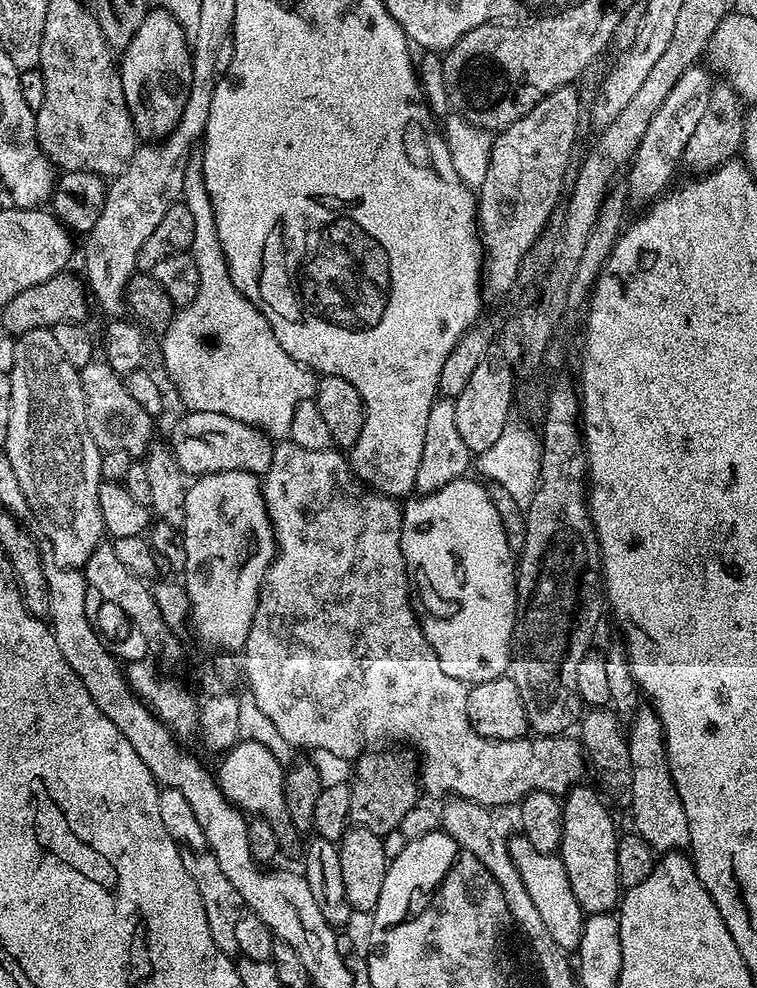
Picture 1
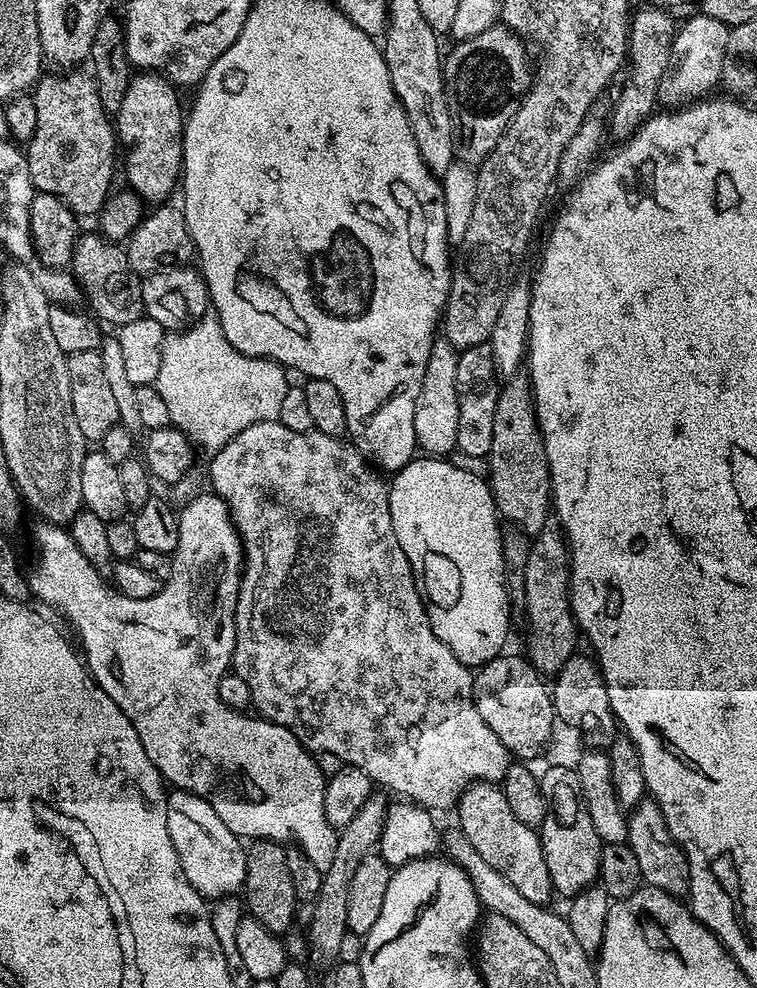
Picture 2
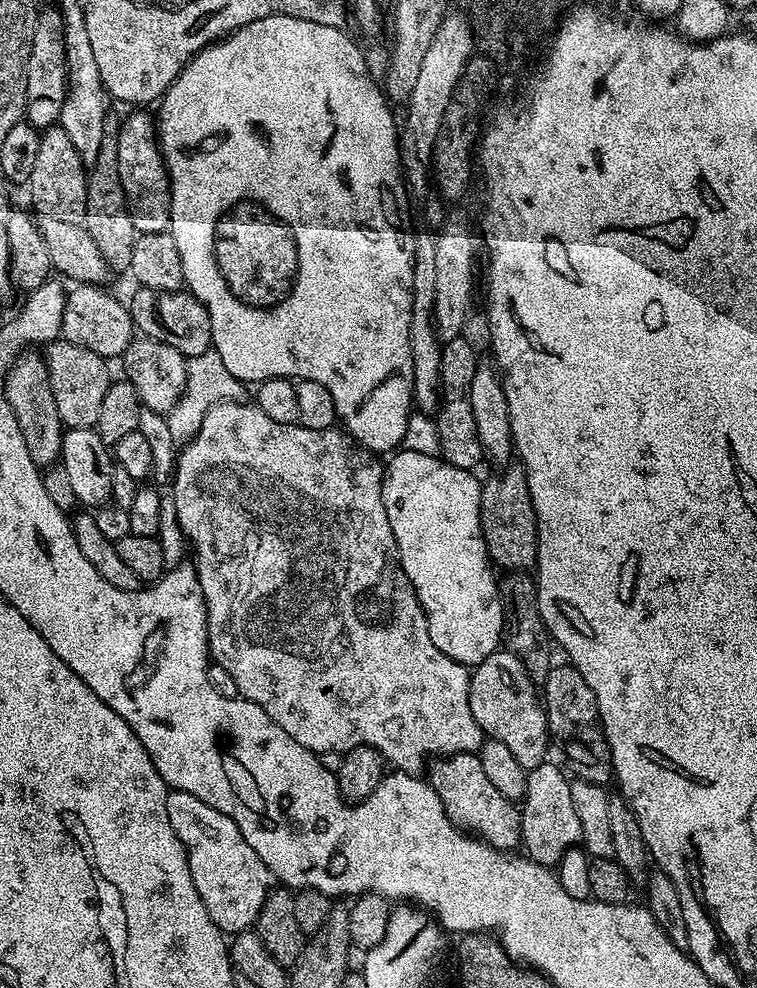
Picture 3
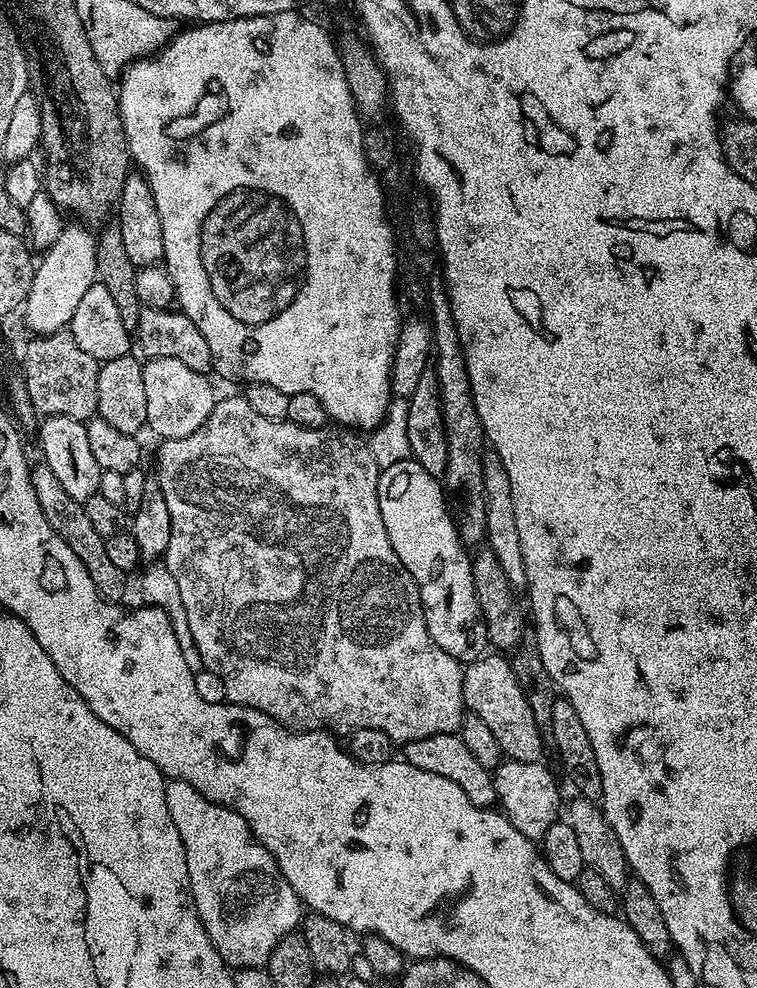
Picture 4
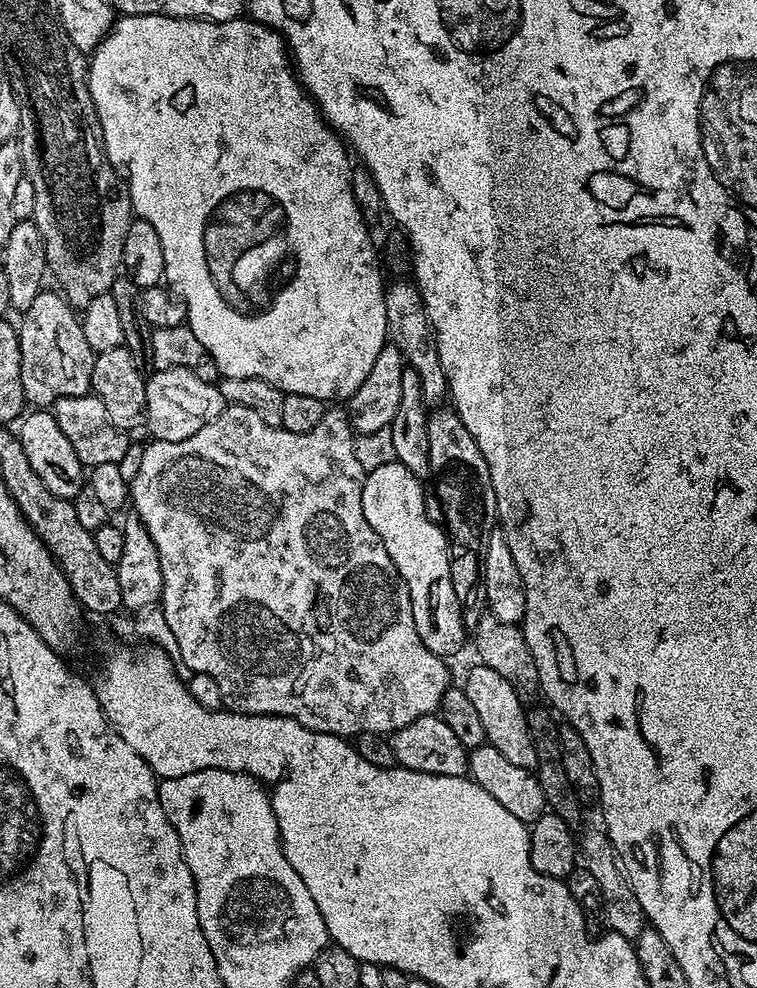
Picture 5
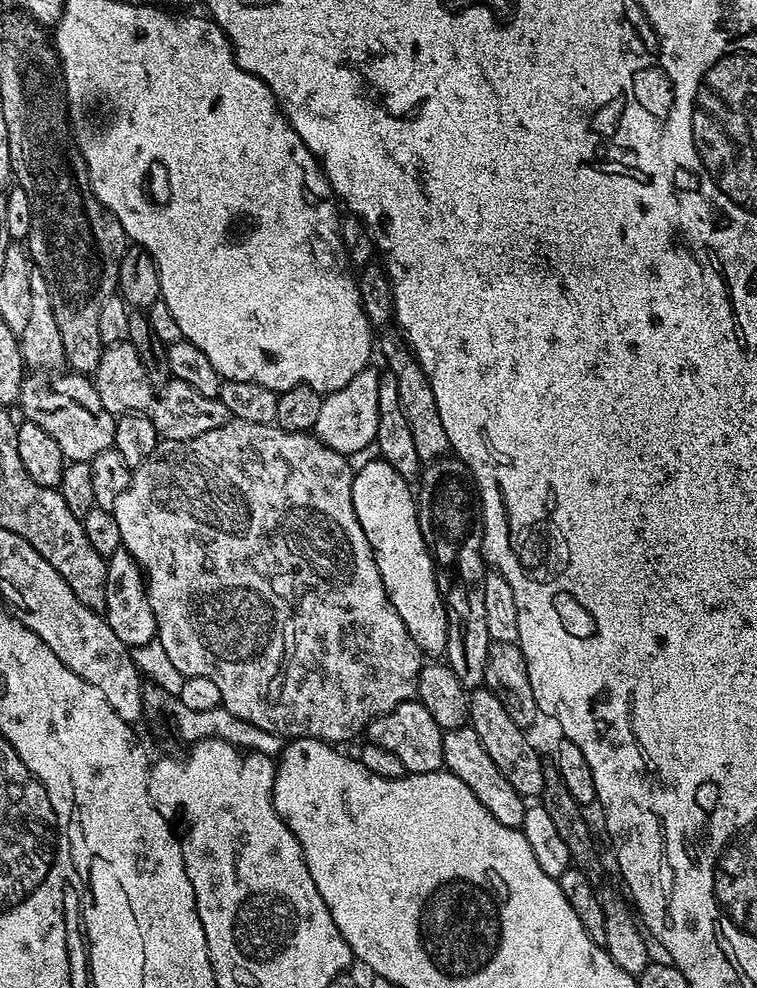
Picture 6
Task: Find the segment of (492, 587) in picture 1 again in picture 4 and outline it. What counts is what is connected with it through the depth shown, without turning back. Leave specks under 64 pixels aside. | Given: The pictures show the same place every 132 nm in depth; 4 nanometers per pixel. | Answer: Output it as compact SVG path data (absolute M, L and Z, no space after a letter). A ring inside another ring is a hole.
M416 460L397 462L383 469L378 478L378 510L394 554L398 554L418 586L430 638L456 660L480 659L490 648L488 631L476 597L472 562L469 553L464 553L465 545L460 543L441 481Z

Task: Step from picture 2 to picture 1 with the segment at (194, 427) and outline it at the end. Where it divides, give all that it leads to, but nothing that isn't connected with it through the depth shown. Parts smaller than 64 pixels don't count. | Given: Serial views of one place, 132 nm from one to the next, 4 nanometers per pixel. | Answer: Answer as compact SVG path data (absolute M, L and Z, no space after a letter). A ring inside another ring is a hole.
M197 146L188 152L182 202L190 214L194 214L194 242L190 251L194 266L198 266L198 294L194 294L194 302L173 315L170 326L162 333L164 345L160 352L164 355L164 368L187 411L226 414L226 418L238 418L238 422L253 424L273 438L288 438L294 410L298 410L303 400L315 397L318 380L312 369L294 362L294 358L282 350L278 338L274 338L274 330L270 330L270 322L266 322L264 315L238 291L230 278L228 260L218 242L214 210L204 185L203 147Z

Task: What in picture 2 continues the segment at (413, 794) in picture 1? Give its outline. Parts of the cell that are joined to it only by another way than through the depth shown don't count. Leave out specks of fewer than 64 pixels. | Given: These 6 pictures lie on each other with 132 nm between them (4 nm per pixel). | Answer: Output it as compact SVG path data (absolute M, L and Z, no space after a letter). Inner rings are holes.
M373 794L362 802L362 810L354 814L354 819L350 821L350 826L339 829L338 835L334 840L332 853L334 862L330 862L324 877L322 878L322 890L318 898L311 905L312 921L308 924L306 940L310 945L310 952L316 955L316 960L320 964L332 966L341 959L340 951L344 948L344 939L349 939L348 923L346 914L350 914L350 882L354 882L354 874L362 862L375 848L377 843L381 843L384 835L384 821L388 819L390 800L387 795L379 796ZM385 796L385 797L384 797ZM340 956L340 957L339 957Z

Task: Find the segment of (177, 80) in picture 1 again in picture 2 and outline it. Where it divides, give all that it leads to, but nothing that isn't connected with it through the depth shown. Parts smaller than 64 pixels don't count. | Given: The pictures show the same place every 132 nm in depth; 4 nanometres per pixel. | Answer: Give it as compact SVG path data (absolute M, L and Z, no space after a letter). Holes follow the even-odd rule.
M151 70L141 71L133 75L130 86L126 90L126 98L122 98L122 106L114 114L114 127L122 149L122 176L128 179L127 187L143 198L149 205L159 206L169 199L172 191L177 191L178 181L184 166L184 122L185 109L180 109L180 100L176 97L177 89L173 87L167 76L161 76Z

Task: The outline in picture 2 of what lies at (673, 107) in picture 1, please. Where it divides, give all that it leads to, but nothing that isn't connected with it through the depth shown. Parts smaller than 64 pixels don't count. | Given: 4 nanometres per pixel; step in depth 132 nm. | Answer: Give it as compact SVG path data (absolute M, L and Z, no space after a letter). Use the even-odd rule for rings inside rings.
M692 14L687 18L689 20L677 27L676 35L672 38L668 68L660 80L658 100L664 106L676 106L681 102L699 100L709 93L707 91L710 88L720 84L729 25L699 14Z

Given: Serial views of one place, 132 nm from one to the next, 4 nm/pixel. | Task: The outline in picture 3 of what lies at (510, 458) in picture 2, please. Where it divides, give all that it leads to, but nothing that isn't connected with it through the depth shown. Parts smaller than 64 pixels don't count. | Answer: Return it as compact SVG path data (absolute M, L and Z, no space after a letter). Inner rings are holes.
M508 466L501 476L492 476L483 485L480 494L480 529L484 535L488 558L497 569L528 570L535 565L538 530L536 511L530 498L530 486L526 482L523 467Z

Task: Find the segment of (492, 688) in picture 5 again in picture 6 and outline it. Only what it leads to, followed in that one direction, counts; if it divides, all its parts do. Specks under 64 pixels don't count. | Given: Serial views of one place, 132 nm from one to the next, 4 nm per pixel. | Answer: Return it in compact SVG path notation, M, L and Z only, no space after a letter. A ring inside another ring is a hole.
M486 687L471 689L468 698L468 724L478 734L486 754L490 754L490 762L502 770L502 778L518 790L518 794L525 798L539 797L544 785L545 761L540 760L534 745L528 741L529 733L518 726L518 722L513 722L510 714L506 714L506 706L498 702L498 698Z

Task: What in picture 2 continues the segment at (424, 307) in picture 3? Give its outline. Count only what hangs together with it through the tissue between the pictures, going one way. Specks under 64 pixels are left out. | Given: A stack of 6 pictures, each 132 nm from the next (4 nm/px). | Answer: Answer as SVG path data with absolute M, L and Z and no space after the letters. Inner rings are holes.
M437 338L432 342L430 362L422 374L422 390L414 406L414 434L419 451L444 458L456 451L458 438L458 352L449 340Z

